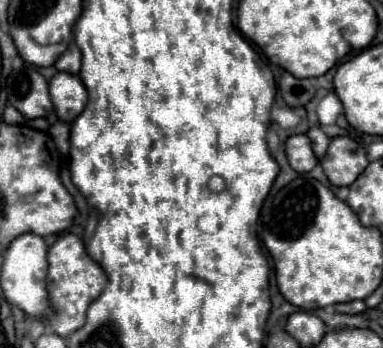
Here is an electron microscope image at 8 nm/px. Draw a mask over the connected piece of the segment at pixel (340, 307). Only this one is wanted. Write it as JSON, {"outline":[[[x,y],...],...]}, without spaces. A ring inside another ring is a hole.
{"outline":[[[354,300],[354,302],[346,302],[346,304],[334,304],[334,310],[342,312],[342,314],[362,314],[366,310],[366,306],[362,300]]]}

